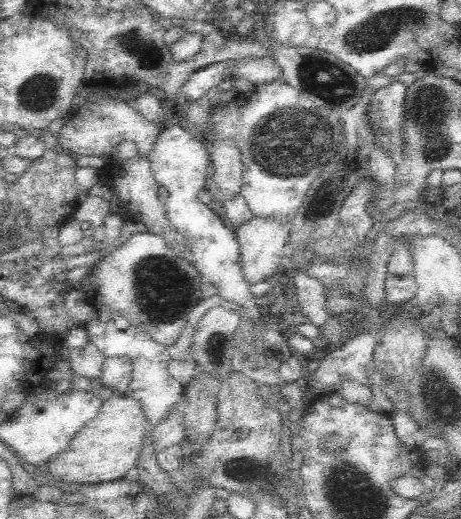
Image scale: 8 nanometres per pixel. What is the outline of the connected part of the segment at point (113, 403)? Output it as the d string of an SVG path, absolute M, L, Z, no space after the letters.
M111 395L102 404L99 415L78 431L61 453L48 459L40 471L63 484L85 486L124 479L136 464L144 437L152 426L143 414L143 407L128 396Z

